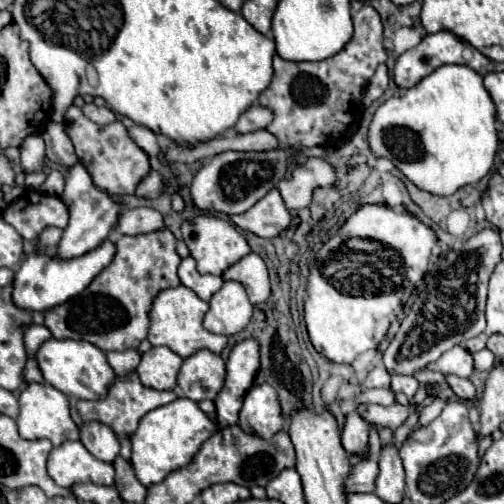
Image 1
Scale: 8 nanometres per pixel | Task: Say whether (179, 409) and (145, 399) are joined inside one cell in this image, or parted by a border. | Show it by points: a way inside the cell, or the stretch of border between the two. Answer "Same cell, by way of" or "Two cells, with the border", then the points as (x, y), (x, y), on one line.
Two cells, with the border (130, 436), (138, 429), (140, 420), (150, 410), (170, 404), (170, 402), (173, 402), (180, 396)

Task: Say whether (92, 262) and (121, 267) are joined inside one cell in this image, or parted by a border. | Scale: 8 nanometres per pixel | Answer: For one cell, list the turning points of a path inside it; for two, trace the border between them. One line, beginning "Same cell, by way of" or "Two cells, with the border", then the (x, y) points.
Two cells, with the border (85, 289), (105, 267), (109, 266), (109, 263), (112, 263), (113, 255), (116, 255), (117, 250), (114, 238)

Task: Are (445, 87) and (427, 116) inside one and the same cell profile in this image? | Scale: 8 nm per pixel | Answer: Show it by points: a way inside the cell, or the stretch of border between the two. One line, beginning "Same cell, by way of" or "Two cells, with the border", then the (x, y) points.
Same cell, by way of (434, 111)

